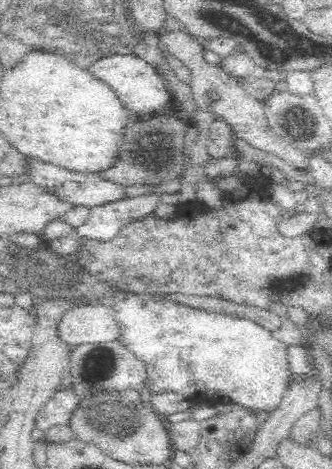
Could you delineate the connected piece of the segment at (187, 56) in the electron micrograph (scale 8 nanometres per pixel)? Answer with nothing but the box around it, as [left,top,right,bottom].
[156,29,308,167]

